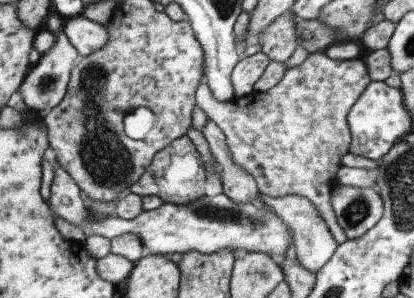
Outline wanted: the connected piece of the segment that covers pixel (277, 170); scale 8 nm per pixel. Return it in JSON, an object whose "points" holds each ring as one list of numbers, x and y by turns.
{"points":[[322,50,310,52,297,66,287,69,281,80,266,91,252,91,236,97,232,102,215,100,205,82,200,82,194,92,194,104,211,119,225,137,229,157,240,166,257,185,257,190,267,196,304,196,325,221,337,244,345,242,346,236,336,223,331,210,330,190,336,183,336,172,341,157,348,152,350,132,346,115,364,88,371,82,361,59,337,60,329,58]]}

